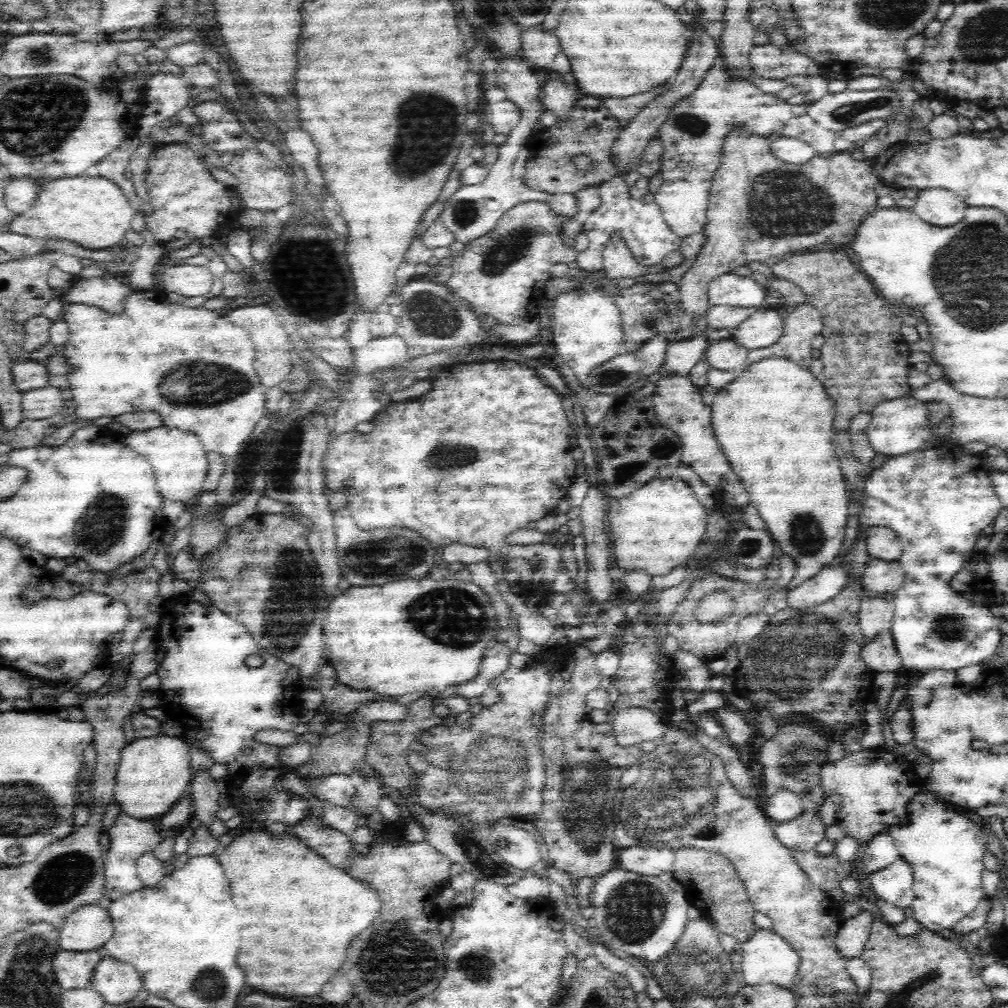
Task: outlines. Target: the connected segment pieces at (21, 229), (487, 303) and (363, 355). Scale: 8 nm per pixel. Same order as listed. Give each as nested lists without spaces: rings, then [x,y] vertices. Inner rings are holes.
[[[80,175],[74,178],[63,178],[48,181],[37,195],[36,204],[30,210],[17,214],[16,218],[7,224],[8,231],[12,234],[31,236],[35,239],[58,238],[60,240],[71,240],[84,248],[102,250],[114,249],[122,240],[124,233],[130,229],[135,211],[123,194],[123,190],[117,183],[102,176]]]
[[[530,200],[520,202],[500,216],[490,232],[467,242],[451,263],[451,275],[446,285],[454,294],[480,318],[494,316],[498,323],[506,326],[518,326],[522,322],[540,318],[541,305],[546,298],[543,286],[552,278],[550,268],[554,264],[574,265],[577,251],[564,244],[563,218],[556,214],[544,201]]]
[[[400,336],[370,340],[364,348],[356,350],[355,367],[359,372],[389,368],[408,360],[408,345]]]

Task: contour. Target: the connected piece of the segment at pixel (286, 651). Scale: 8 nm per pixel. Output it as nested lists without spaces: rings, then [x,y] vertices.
[[[280,512],[278,514],[260,513],[246,518],[236,526],[227,528],[226,532],[225,542],[210,550],[210,553],[201,559],[202,575],[198,579],[198,587],[218,610],[242,622],[256,642],[268,640],[264,648],[270,646],[270,636],[272,636],[270,654],[296,666],[297,675],[318,675],[318,670],[324,665],[320,622],[326,618],[324,614],[328,612],[330,602],[326,602],[323,579],[308,547],[308,529],[300,516]]]

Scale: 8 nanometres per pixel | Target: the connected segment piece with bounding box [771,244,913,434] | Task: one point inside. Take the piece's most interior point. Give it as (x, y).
(865, 360)

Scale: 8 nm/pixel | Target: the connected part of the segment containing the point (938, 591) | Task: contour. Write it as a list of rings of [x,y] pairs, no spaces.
[[[950,441],[927,451],[891,457],[882,466],[870,470],[865,482],[863,507],[859,512],[861,530],[886,527],[893,530],[902,542],[903,552],[898,562],[906,580],[904,586],[895,592],[896,611],[890,623],[901,660],[901,672],[957,672],[972,664],[982,664],[999,652],[1003,634],[998,627],[998,619],[990,610],[972,604],[966,595],[954,592],[950,582],[952,576],[964,568],[966,560],[974,552],[974,542],[990,528],[1002,508],[982,458],[964,453],[960,445]]]

